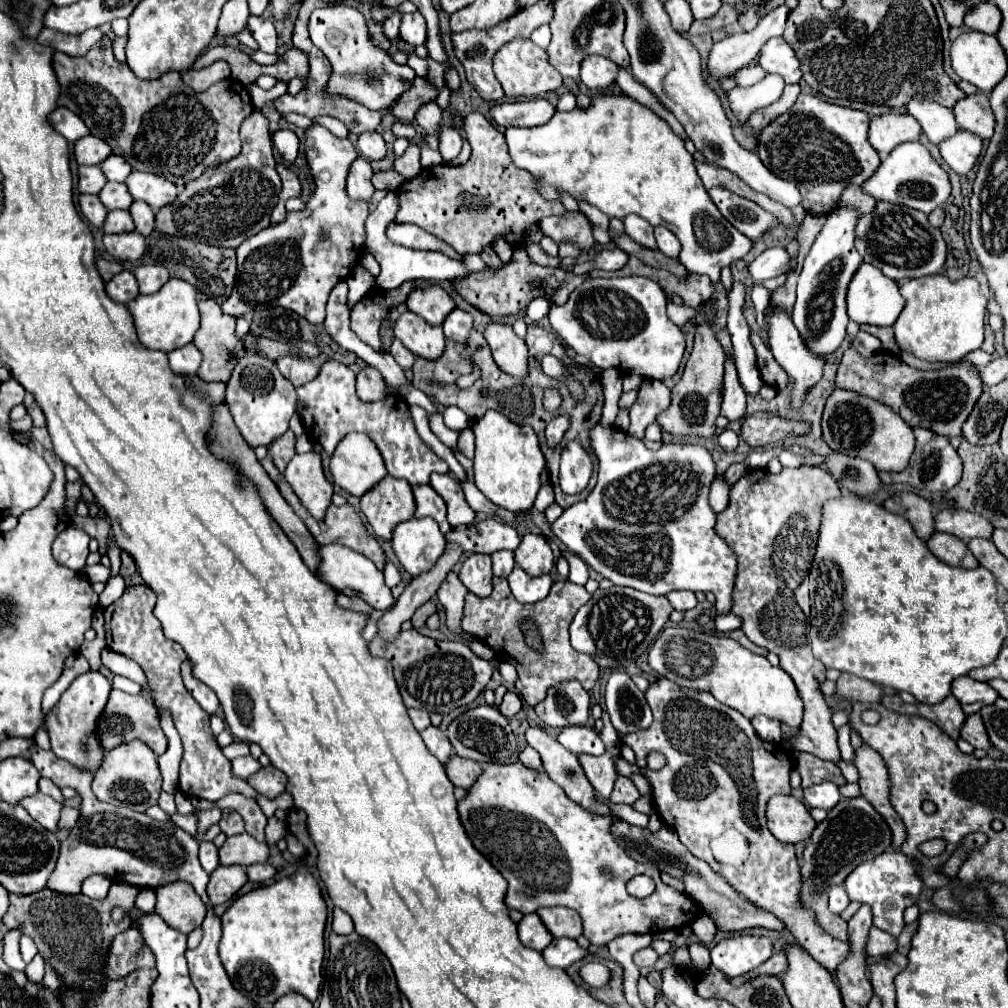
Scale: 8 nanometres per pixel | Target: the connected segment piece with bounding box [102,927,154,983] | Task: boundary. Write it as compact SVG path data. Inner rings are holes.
M130 927L124 933L116 935L116 939L112 941L102 971L102 983L110 979L122 979L140 967L154 967L154 955L144 939L140 939L140 931L136 931L136 927Z

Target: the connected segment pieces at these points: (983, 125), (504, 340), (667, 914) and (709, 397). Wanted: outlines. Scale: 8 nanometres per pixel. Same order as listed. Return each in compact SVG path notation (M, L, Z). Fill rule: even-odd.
M978 91L974 95L966 95L964 99L960 99L960 103L956 103L956 107L952 111L954 111L956 123L960 125L960 129L972 131L986 141L992 137L994 113L990 109L986 93Z
M490 323L484 329L484 339L488 341L494 361L502 371L524 377L528 375L528 349L524 339L520 339L510 325Z
M522 763L486 765L484 773L468 791L466 799L458 803L458 813L474 847L508 881L506 905L510 909L526 909L526 913L534 913L540 907L570 907L578 911L584 923L584 935L592 945L606 945L608 941L624 933L658 933L664 929L684 927L700 915L698 903L690 899L686 893L664 885L660 881L660 871L656 871L656 867L636 863L632 857L628 857L628 853L614 841L610 833L610 823L614 823L614 817L604 817L580 807L578 803L572 803L564 795L564 791L560 791L560 787L556 787L556 783L548 779L548 775L538 773ZM606 867L610 871L608 877L604 875ZM640 873L650 875L656 881L656 891L644 899L632 897L626 891L626 883Z
M700 323L696 327L696 339L694 349L688 357L688 363L684 367L682 379L672 389L672 403L670 407L660 413L658 423L664 431L672 433L674 437L682 435L696 435L696 437L712 437L716 431L716 417L720 415L720 403L722 403L722 375L724 375L724 359L726 353L720 345L720 341L714 335L712 325Z

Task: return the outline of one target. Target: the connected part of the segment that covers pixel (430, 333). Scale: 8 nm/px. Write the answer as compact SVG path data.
M404 311L398 317L394 325L394 335L418 357L438 359L444 353L446 337L442 333L442 327L432 327L424 323L424 319L420 319L412 311Z

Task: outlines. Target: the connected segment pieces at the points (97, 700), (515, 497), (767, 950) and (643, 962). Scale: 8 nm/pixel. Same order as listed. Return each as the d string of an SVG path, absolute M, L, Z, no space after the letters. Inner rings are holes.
M86 671L84 679L76 679L76 683L64 691L60 701L48 715L48 735L50 735L52 751L56 757L70 761L76 767L90 769L90 771L100 767L104 755L102 755L102 747L96 735L96 721L100 713L104 711L110 691L112 691L112 685L100 671Z
M488 411L472 425L476 435L474 457L474 481L476 487L498 507L506 511L530 511L534 507L536 493L540 491L540 475L546 467L546 459L540 451L538 437L528 425L516 425L498 411Z
M740 935L724 939L710 949L712 965L728 977L740 977L762 965L772 955L772 943L766 937Z
M646 947L646 949L640 949L634 953L634 963L644 969L644 967L652 967L654 963L658 961L658 953L652 949L652 947Z

